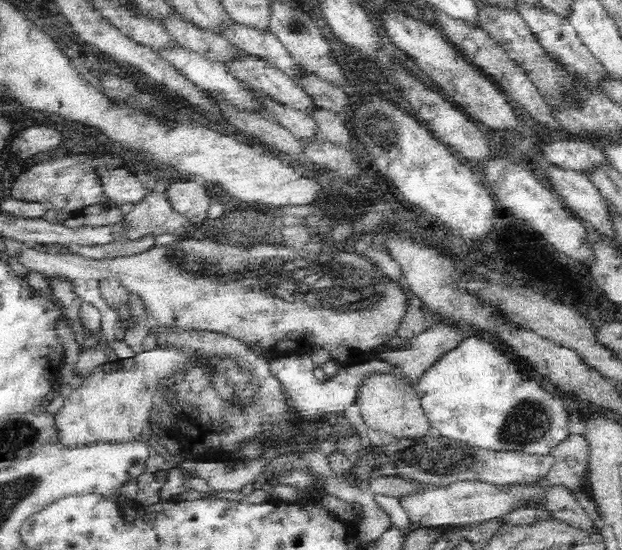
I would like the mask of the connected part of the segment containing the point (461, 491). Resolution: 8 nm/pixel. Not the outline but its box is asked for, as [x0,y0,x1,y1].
[397,481,538,529]

